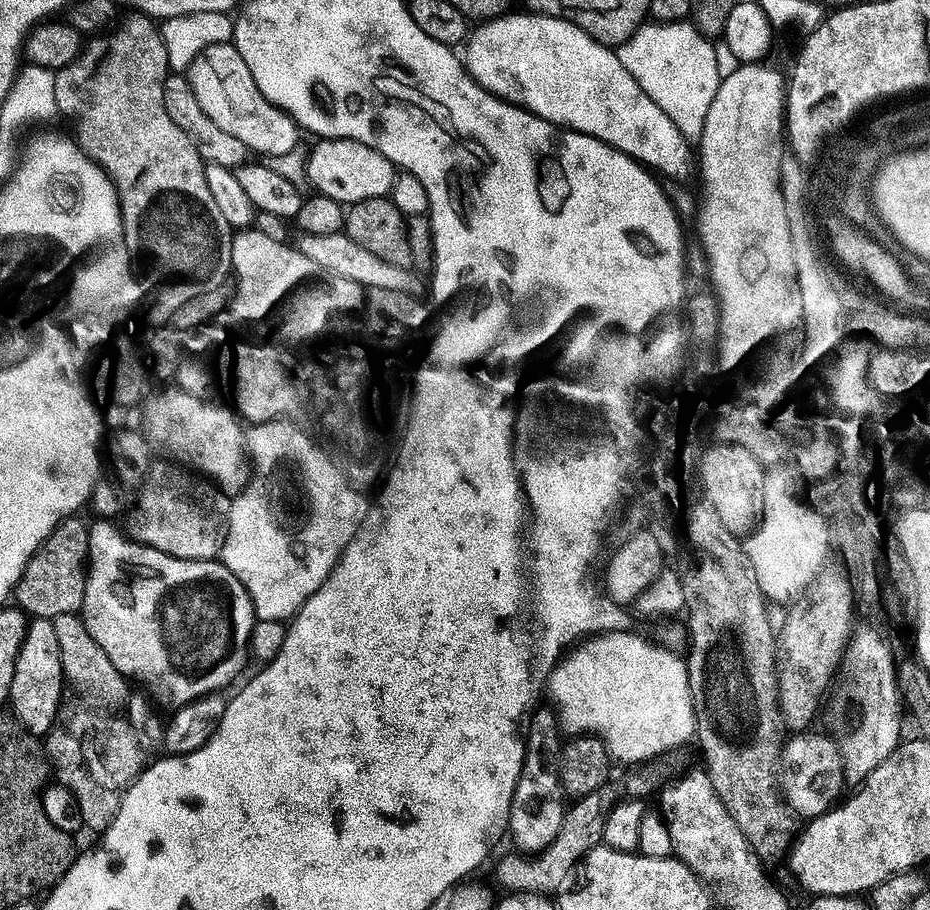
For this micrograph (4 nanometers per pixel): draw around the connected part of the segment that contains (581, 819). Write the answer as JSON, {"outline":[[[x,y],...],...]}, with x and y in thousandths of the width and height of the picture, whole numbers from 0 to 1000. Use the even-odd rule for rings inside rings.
{"outline":[[[658,864],[644,866],[639,873],[618,880],[606,893],[604,912],[600,912],[600,921],[596,921],[596,925],[587,935],[546,941],[534,952],[533,967],[543,976],[542,980],[594,982],[594,979],[597,981],[605,977],[618,959],[619,953],[630,943],[630,938],[649,927],[654,897],[663,882],[665,875]]]}

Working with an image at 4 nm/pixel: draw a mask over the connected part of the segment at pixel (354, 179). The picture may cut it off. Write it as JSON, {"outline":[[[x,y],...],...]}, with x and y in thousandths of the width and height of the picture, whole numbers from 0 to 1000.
{"outline":[[[345,153],[344,158],[332,170],[329,176],[329,198],[340,205],[339,210],[343,214],[355,218],[368,226],[388,224],[395,220],[414,219],[425,207],[428,197],[428,186],[426,181],[419,179],[410,167],[402,163],[395,163],[380,154],[349,154]]]}

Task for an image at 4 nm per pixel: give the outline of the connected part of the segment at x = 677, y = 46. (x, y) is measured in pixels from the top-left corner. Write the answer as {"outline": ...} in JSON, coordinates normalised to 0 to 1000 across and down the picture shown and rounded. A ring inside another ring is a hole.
{"outline":[[[694,25],[684,40],[666,54],[669,73],[685,88],[690,100],[715,123],[739,152],[758,148],[758,136],[769,104],[776,91],[774,66],[767,45],[753,36],[743,25]]]}

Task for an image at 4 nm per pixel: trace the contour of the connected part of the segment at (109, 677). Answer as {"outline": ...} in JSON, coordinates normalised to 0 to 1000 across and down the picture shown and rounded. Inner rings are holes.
{"outline":[[[83,676],[65,677],[58,681],[60,697],[62,697],[62,705],[65,705],[67,732],[69,733],[69,745],[74,753],[77,752],[91,765],[95,769],[100,769],[102,777],[108,780],[116,780],[112,778],[129,778],[132,779],[140,768],[139,748],[127,736],[127,732],[123,732],[123,727],[118,727],[118,723],[114,723],[114,716],[97,700],[97,695],[89,680]]]}

